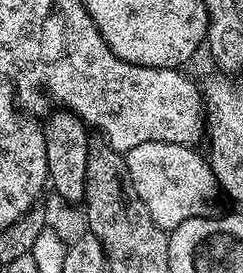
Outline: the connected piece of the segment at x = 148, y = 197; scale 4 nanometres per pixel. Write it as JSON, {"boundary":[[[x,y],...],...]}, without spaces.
{"boundary":[[[148,142],[124,151],[127,172],[131,172],[131,184],[135,184],[139,200],[147,204],[151,220],[155,220],[163,231],[171,232],[183,224],[183,220],[207,218],[218,213],[217,201],[223,198],[223,191],[208,161],[193,150],[196,149],[192,145]]]}

